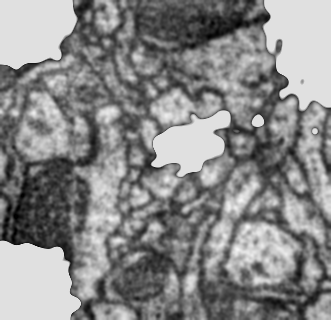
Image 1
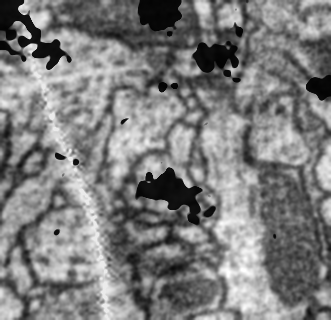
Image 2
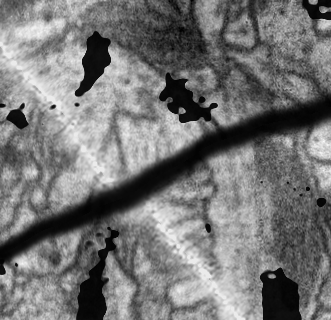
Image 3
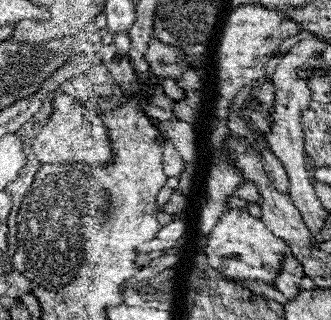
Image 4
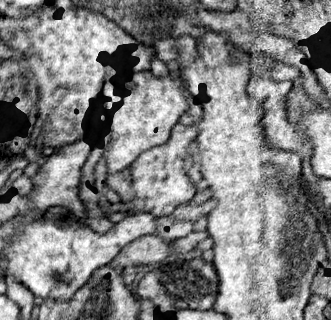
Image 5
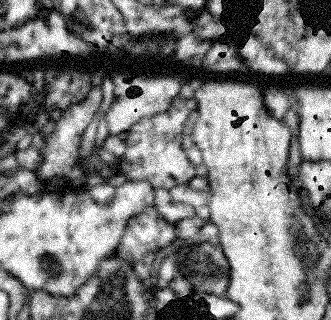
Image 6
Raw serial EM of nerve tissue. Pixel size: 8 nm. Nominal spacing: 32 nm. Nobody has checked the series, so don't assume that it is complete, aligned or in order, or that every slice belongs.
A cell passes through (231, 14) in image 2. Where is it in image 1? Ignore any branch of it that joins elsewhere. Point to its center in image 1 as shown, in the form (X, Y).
(107, 21)

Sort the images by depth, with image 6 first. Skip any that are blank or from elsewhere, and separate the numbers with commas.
6, 5, 3, 2, 4, 1

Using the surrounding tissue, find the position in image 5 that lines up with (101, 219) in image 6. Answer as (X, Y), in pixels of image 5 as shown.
(100, 244)

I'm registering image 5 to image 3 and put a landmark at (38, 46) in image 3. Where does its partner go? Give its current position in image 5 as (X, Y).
(34, 10)

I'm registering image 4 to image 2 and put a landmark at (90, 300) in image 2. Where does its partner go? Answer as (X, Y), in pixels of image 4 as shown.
(218, 289)

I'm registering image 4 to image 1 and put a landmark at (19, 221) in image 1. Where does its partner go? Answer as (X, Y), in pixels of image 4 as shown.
(21, 220)

